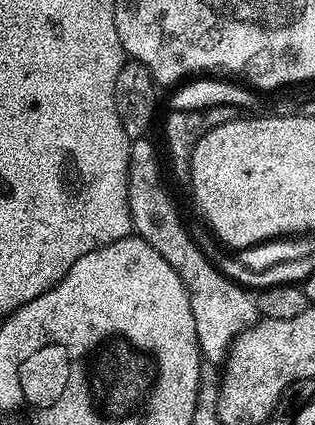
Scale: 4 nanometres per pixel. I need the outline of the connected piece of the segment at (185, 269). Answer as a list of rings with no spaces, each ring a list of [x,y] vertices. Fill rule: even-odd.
[[[137,137],[132,140],[131,150],[129,151],[129,171],[127,172],[127,198],[129,199],[129,211],[131,212],[131,228],[141,238],[145,239],[145,243],[149,243],[149,247],[153,247],[153,251],[157,251],[161,255],[161,259],[165,259],[165,263],[169,263],[169,267],[173,267],[173,271],[177,271],[177,275],[181,279],[181,283],[185,287],[185,291],[189,295],[189,303],[193,307],[193,323],[197,323],[197,335],[199,336],[199,351],[203,354],[203,360],[208,366],[219,365],[222,366],[226,362],[230,352],[231,344],[235,341],[236,337],[240,337],[242,333],[254,325],[256,321],[260,320],[261,314],[259,309],[255,306],[255,297],[244,286],[238,282],[231,280],[224,275],[219,269],[216,269],[215,264],[211,262],[205,254],[199,250],[197,243],[188,233],[188,226],[185,221],[179,218],[179,213],[175,210],[175,205],[171,202],[171,197],[167,194],[167,189],[163,186],[163,177],[159,174],[159,157],[155,154],[155,145],[151,139],[147,137]]]

